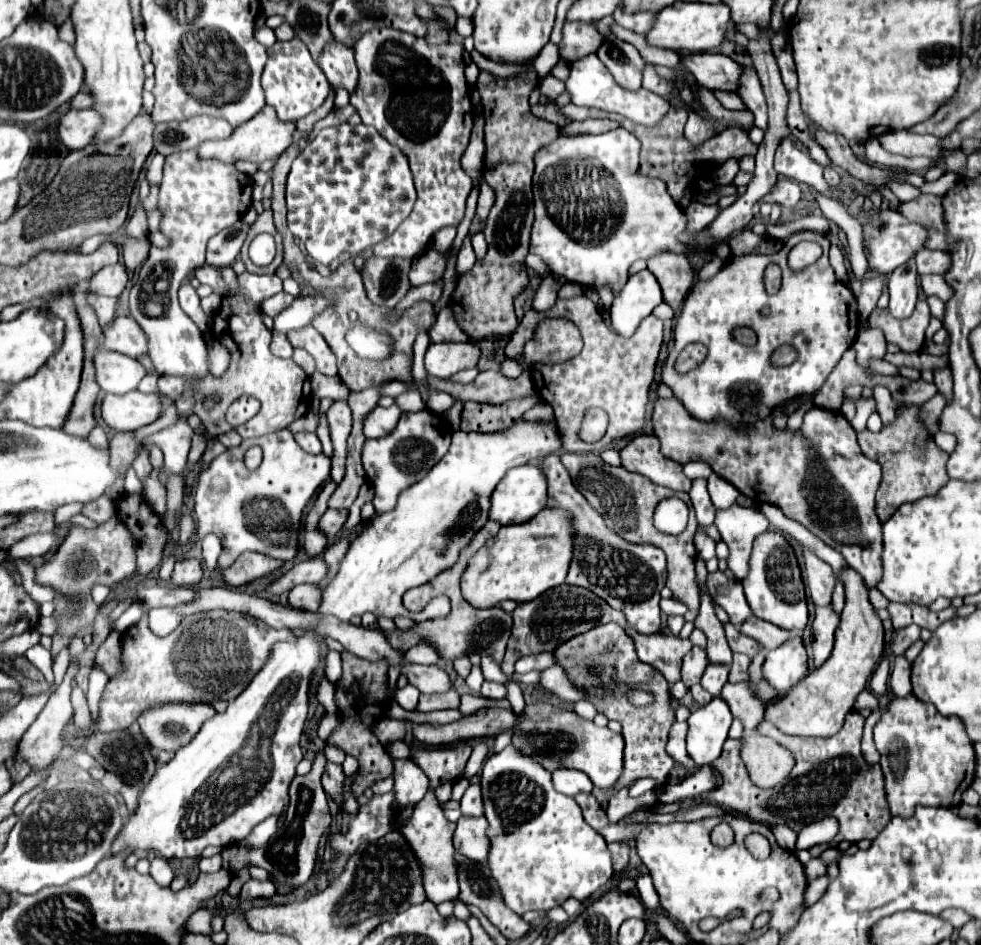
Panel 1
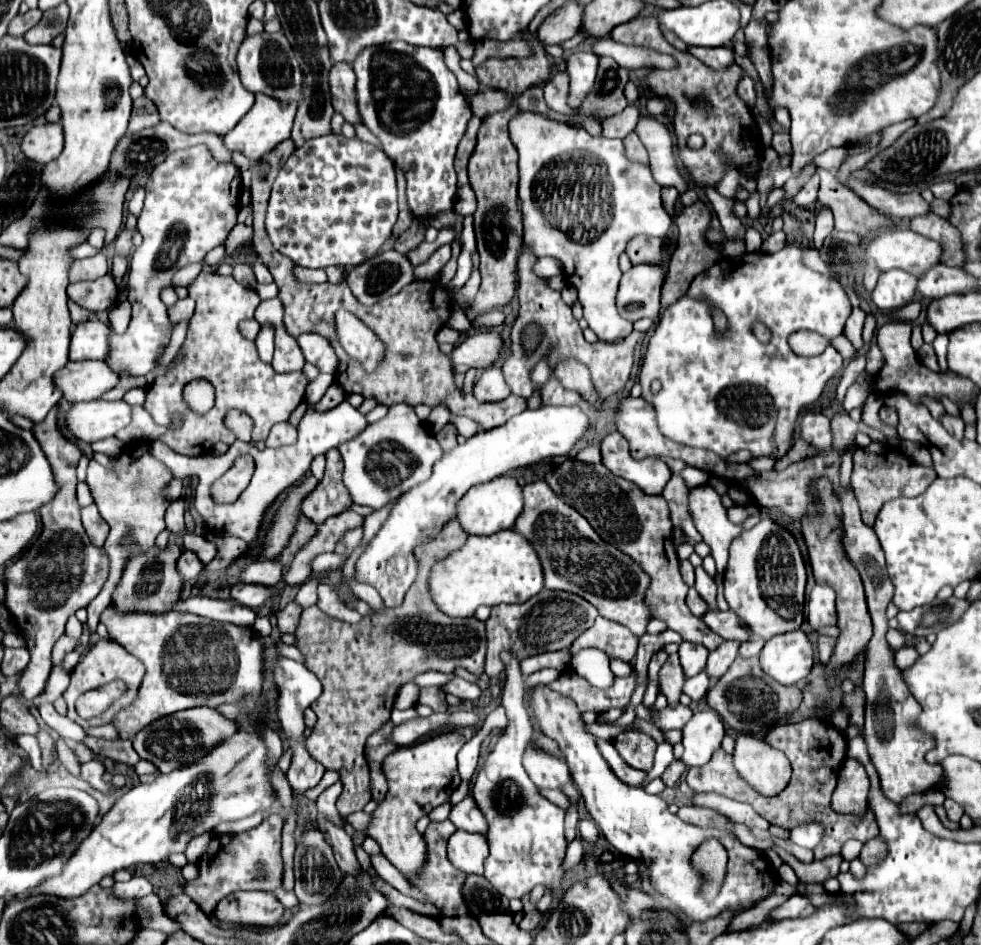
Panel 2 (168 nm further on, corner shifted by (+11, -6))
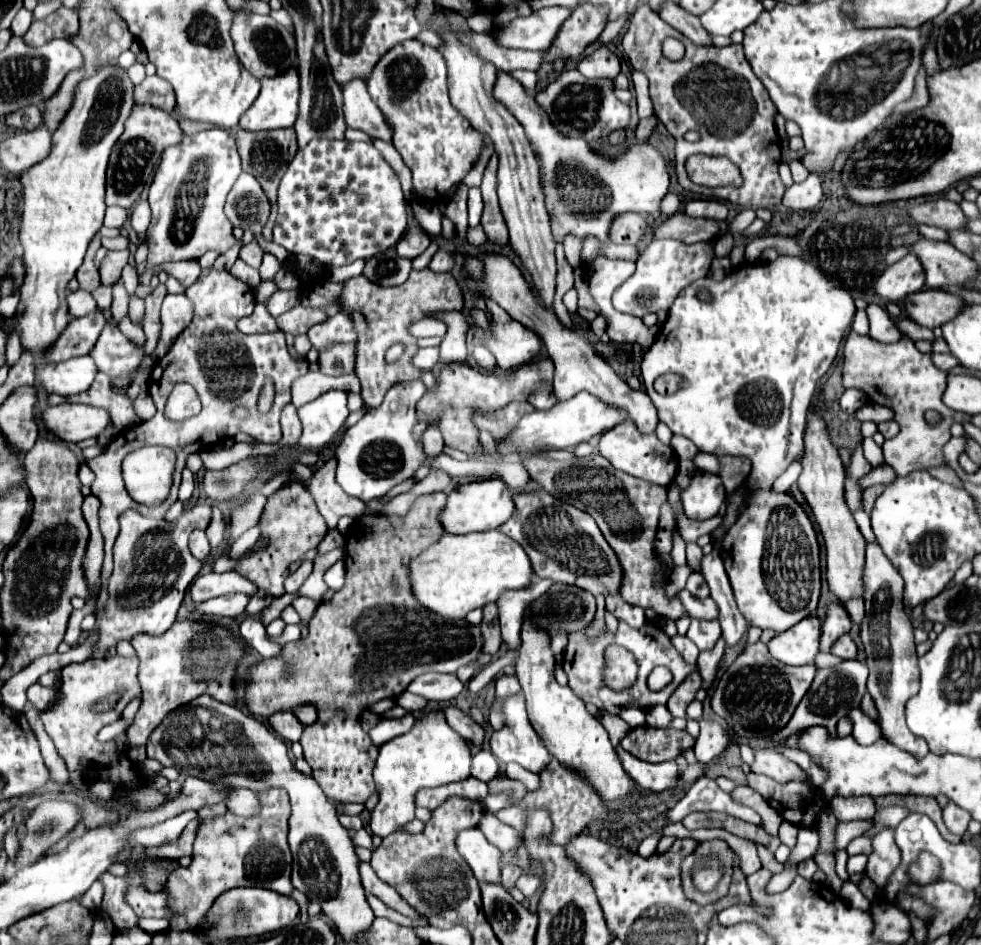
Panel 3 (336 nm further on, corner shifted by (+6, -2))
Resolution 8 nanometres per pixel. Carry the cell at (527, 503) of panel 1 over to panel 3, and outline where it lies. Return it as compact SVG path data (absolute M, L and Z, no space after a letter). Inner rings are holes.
M493 478L493 480L481 480L481 482L465 482L465 484L455 486L447 494L445 510L439 512L439 524L443 526L445 532L455 534L455 536L483 532L483 530L499 528L503 522L507 522L511 518L513 510L515 510L513 498L503 480Z

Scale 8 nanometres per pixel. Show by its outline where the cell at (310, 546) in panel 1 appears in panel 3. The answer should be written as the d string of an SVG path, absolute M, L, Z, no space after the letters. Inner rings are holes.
M235 570L223 572L223 574L205 572L205 574L197 576L189 586L189 594L191 594L193 602L205 602L209 598L233 594L233 592L253 596L257 592L257 588L253 586L253 582L243 578L241 574L235 574Z

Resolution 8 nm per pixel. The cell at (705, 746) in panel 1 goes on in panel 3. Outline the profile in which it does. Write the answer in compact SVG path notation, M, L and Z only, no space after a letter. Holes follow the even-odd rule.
M699 720L699 724L701 732L695 740L693 752L699 762L709 762L711 758L715 758L725 750L725 746L731 742L731 734L721 724L711 720Z

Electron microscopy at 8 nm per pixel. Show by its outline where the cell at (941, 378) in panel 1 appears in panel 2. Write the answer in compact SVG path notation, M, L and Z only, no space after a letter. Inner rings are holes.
M944 412L938 420L940 420L940 424L942 424L952 436L964 438L964 420L962 420L962 416L952 416L952 414Z

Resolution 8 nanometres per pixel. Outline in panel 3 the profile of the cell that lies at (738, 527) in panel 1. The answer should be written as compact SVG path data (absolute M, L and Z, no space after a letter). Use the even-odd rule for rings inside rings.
M697 470L681 492L681 502L685 516L689 516L691 520L713 518L725 502L725 488L721 478L717 474Z

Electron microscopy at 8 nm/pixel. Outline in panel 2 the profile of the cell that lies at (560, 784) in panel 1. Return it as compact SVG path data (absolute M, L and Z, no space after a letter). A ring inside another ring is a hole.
M528 746L526 754L524 754L524 768L526 768L530 780L540 790L544 790L544 788L560 790L566 784L572 784L566 762L562 762L560 758L554 758L550 754L538 752L534 746Z

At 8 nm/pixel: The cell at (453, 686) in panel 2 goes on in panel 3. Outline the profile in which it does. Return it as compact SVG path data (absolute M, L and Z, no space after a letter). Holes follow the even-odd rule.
M427 672L417 676L409 686L409 692L419 694L427 700L437 700L445 702L451 698L457 698L459 692L463 690L463 684L455 674L437 674L437 672Z

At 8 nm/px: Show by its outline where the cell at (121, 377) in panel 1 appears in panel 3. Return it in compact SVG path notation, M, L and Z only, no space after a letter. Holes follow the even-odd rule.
M89 356L71 358L67 362L43 364L35 370L35 384L39 384L47 392L55 392L61 396L71 396L85 392L97 374L97 366Z

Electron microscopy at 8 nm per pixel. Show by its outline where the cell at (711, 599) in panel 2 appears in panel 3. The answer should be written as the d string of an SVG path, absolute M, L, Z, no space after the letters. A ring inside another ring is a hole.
M687 542L687 566L689 566L689 568L695 568L695 570L697 570L697 568L699 568L697 564L701 562L701 560L699 560L701 556L703 556L701 548L699 548L699 546L695 544L695 542Z

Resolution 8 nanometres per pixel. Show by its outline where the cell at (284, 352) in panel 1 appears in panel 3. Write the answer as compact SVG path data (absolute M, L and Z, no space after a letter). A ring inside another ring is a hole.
M277 290L267 302L267 310L273 316L279 316L285 310L291 310L297 304L299 304L299 292L297 290Z

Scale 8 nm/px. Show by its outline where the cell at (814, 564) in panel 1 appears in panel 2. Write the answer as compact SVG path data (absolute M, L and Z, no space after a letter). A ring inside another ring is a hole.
M814 584L810 598L808 598L808 624L812 630L820 626L834 626L836 624L836 610L834 610L834 590L830 586Z

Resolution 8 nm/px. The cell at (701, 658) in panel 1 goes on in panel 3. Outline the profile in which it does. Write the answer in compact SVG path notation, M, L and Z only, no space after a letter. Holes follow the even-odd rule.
M691 620L691 626L687 630L687 638L691 638L699 650L711 650L715 642L721 636L719 622L703 622L703 620Z

